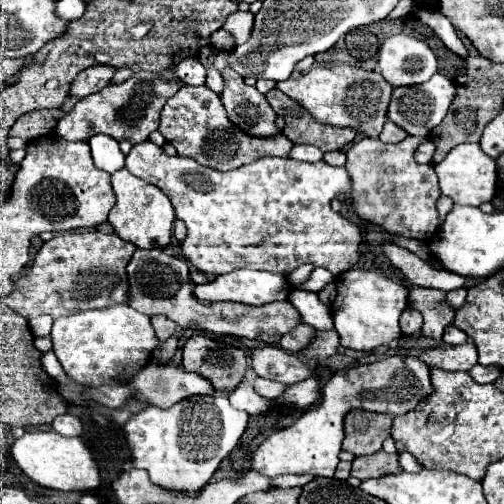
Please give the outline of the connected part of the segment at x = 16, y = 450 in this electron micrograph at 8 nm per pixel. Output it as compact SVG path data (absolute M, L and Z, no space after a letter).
M27 430L11 446L13 460L17 466L39 486L53 490L93 490L99 486L99 468L81 442L81 438L65 438L55 430Z

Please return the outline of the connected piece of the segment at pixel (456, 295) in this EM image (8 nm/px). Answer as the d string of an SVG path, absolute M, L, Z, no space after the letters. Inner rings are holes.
M465 288L451 290L451 292L445 294L445 302L447 302L453 310L459 310L459 308L465 304L465 296L467 296L467 290L465 290Z

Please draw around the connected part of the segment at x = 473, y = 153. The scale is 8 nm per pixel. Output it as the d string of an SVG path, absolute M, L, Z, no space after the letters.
M465 142L461 146L455 146L453 150L449 150L449 154L433 164L435 174L439 176L439 186L441 192L449 198L453 198L453 202L457 204L471 204L471 206L481 206L483 202L489 202L495 196L497 190L497 164L493 162L493 158L489 158L479 144L471 144Z

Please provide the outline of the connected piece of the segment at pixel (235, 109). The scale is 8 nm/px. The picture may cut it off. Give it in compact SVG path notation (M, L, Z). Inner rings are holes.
M221 70L225 80L225 90L219 94L221 102L227 110L229 120L245 134L255 138L273 138L281 130L275 124L275 110L273 108L257 108L257 92L241 92L241 76L225 76L225 70Z

